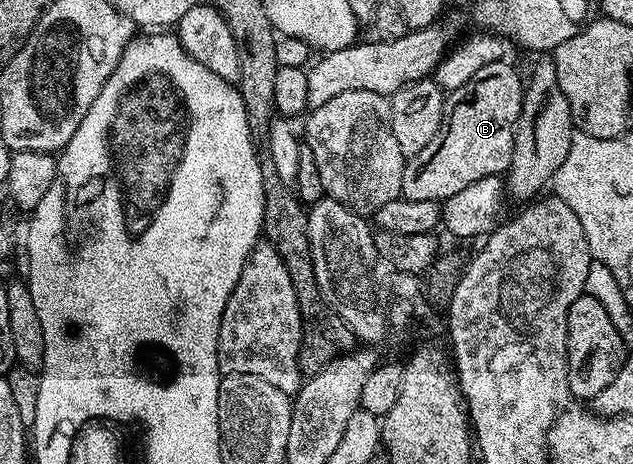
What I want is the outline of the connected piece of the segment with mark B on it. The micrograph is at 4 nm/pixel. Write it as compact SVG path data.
M498 62L491 66L483 66L478 70L471 82L459 86L448 93L445 102L445 116L441 119L439 130L417 156L406 163L403 170L402 197L406 200L436 200L443 202L463 186L471 186L471 182L479 182L479 178L501 176L508 173L511 154L513 153L513 134L517 130L517 119L521 116L521 103L525 97L523 76L506 62Z

